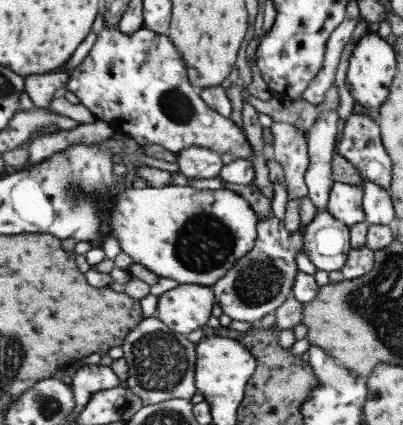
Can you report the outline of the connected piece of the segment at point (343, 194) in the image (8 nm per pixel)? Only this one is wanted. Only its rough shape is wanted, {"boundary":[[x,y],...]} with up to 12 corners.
{"boundary":[[335,182],[328,211],[351,227],[364,220],[360,187]]}

